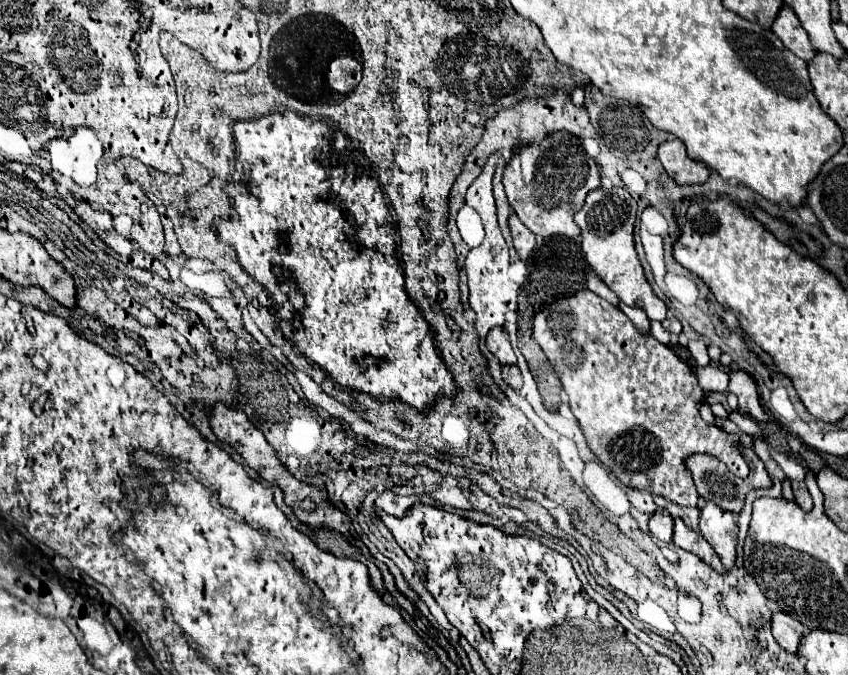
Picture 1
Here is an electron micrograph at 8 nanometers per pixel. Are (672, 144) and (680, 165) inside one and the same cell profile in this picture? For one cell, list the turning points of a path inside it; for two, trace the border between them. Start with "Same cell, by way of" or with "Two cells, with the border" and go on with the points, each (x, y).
Same cell, by way of (679, 155)

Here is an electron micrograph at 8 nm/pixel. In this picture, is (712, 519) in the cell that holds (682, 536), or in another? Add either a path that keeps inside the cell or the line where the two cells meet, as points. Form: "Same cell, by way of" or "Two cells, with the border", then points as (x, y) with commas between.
Two cells, with the border (700, 533), (705, 538), (705, 541), (717, 552), (723, 565), (728, 570)

